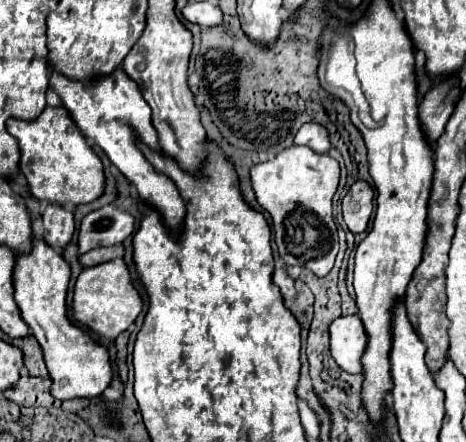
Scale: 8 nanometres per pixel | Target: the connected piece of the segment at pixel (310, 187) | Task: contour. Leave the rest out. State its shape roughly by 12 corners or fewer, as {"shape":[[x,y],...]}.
{"shape":[[327,128],[251,168],[279,256],[325,276],[339,252]]}

